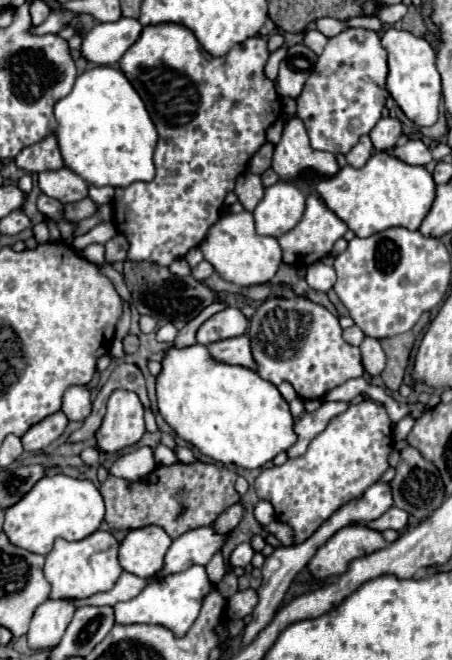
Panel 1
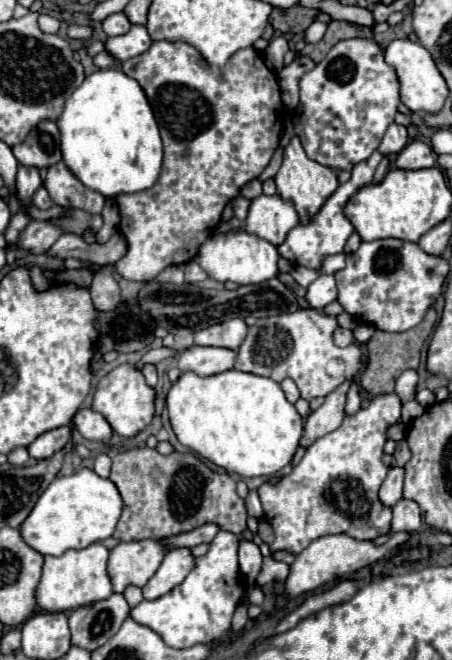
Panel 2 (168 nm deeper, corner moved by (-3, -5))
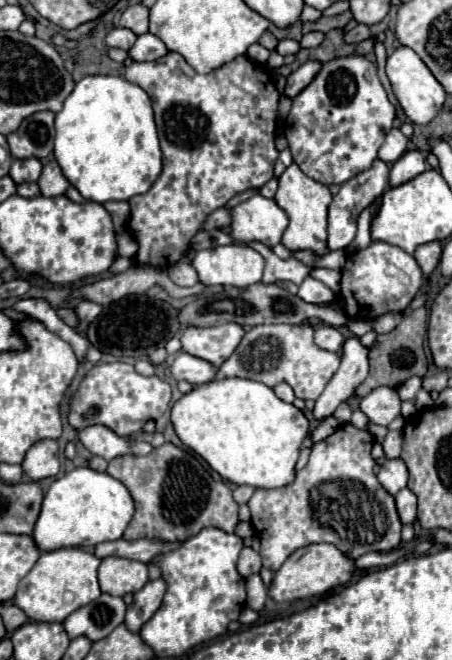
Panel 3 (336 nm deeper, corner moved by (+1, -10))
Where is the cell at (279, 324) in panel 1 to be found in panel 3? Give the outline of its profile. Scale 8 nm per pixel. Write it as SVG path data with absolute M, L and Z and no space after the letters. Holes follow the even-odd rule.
M269 324L253 326L237 346L237 350L217 368L217 378L249 378L275 388L279 382L287 382L295 396L301 400L317 400L325 384L337 372L341 362L339 354L331 354L319 348L313 340L315 330L311 324Z

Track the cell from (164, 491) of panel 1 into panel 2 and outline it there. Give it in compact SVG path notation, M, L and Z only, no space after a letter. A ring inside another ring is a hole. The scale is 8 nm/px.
M135 447L113 457L109 479L125 497L125 513L113 533L115 539L161 539L187 533L205 523L215 523L235 535L247 529L245 501L235 493L235 481L227 473L215 473L193 453L159 455L155 449Z

